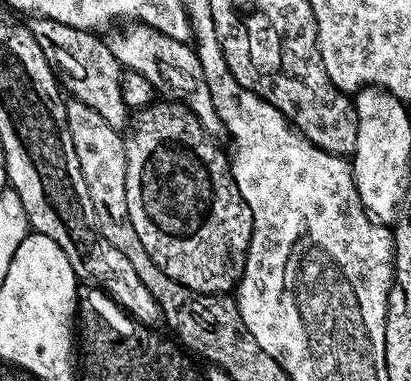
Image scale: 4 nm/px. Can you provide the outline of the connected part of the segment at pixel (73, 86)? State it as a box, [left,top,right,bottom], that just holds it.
[27,16,130,132]

